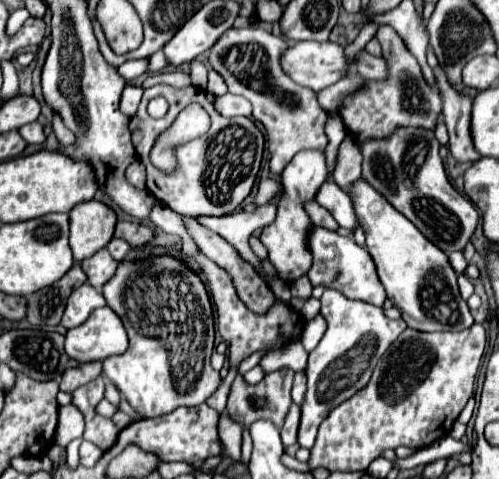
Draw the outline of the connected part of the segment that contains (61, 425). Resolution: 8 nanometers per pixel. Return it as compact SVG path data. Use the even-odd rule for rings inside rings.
M66 405L58 409L58 427L54 433L54 441L66 447L70 441L82 437L84 433L84 415L76 405Z

